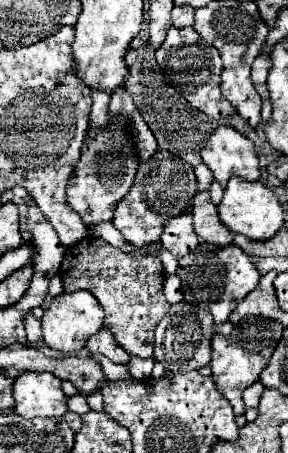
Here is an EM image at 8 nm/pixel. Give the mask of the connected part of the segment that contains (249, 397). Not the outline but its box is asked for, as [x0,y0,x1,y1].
[244,382,266,422]

